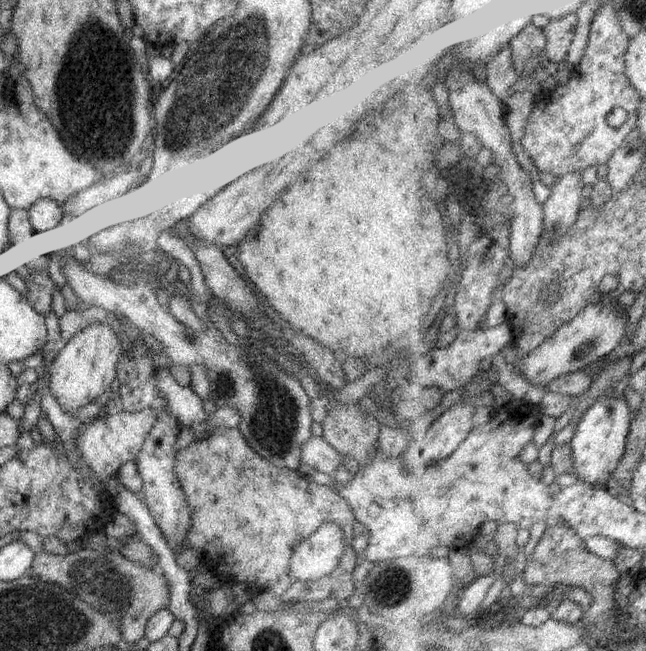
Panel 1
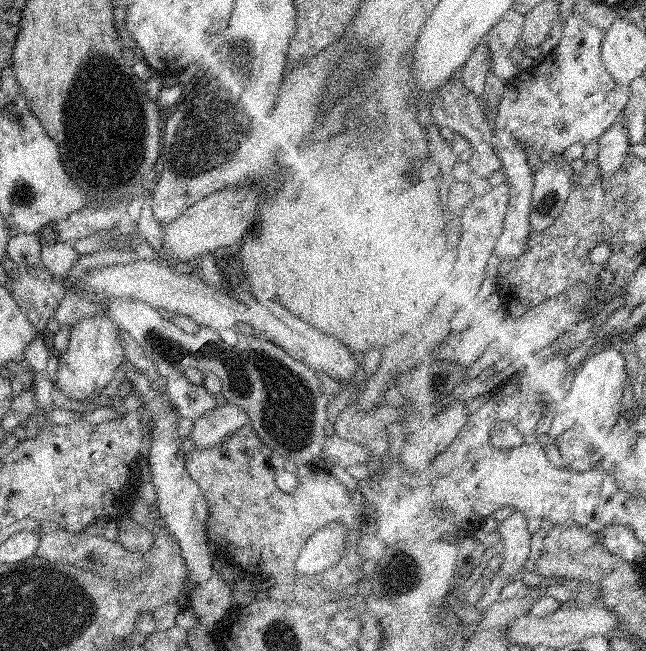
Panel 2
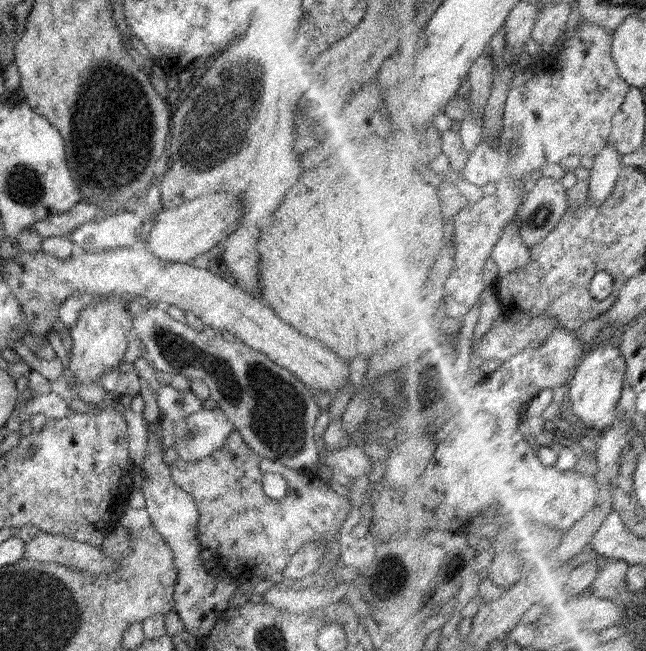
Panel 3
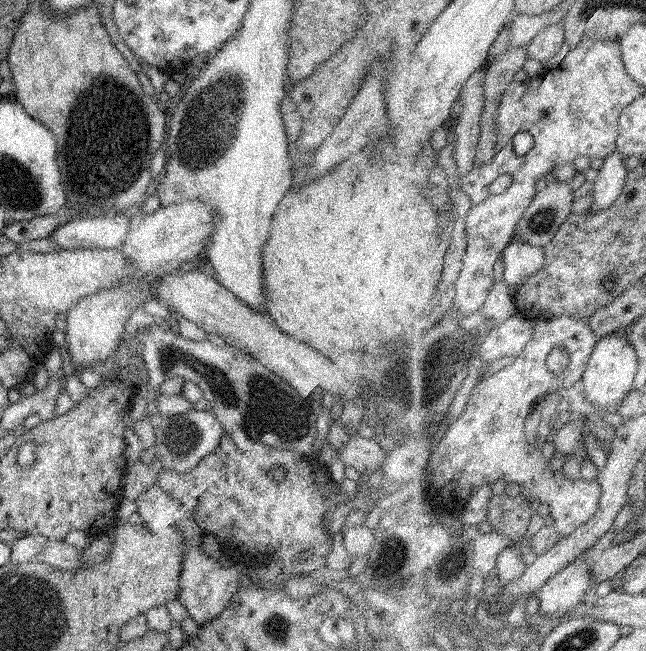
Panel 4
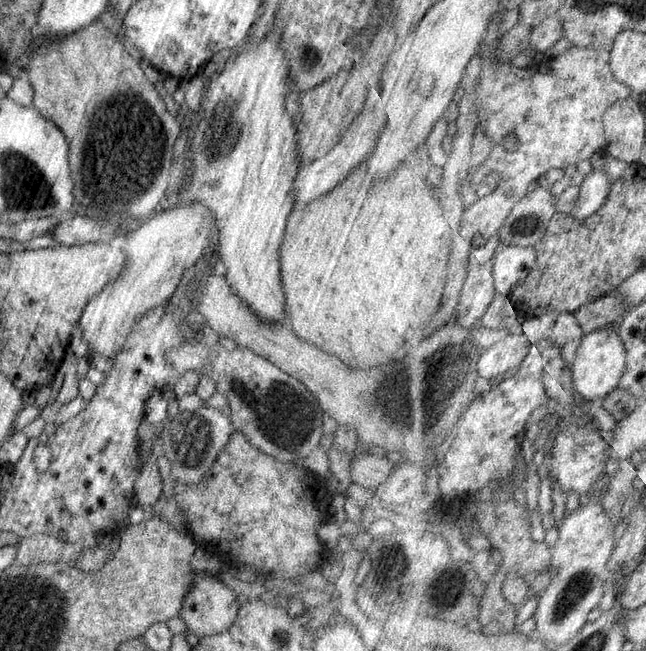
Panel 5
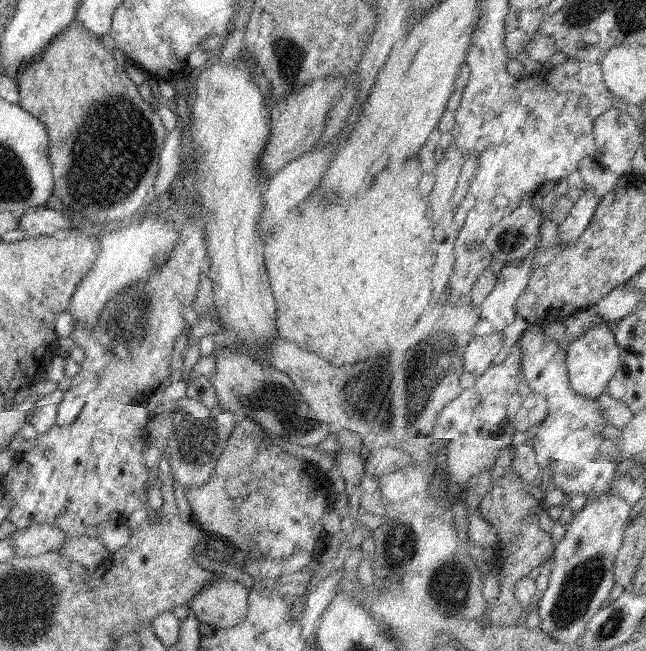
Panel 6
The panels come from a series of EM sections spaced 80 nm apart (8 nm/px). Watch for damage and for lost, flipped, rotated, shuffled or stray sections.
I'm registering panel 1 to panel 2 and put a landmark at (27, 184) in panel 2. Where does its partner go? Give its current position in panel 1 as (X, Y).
(24, 163)

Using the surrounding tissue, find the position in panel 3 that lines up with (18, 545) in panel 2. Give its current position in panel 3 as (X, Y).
(6, 549)

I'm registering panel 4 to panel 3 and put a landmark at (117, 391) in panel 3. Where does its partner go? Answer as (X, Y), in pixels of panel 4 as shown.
(108, 393)

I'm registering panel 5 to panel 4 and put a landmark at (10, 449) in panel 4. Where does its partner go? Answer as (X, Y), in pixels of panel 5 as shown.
(22, 450)

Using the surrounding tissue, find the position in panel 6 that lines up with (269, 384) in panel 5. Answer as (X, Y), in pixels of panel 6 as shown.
(251, 376)

